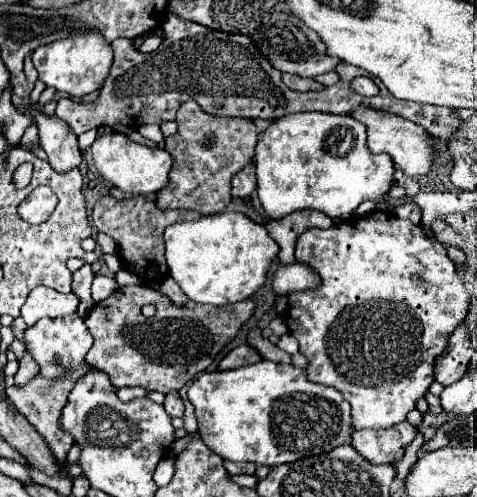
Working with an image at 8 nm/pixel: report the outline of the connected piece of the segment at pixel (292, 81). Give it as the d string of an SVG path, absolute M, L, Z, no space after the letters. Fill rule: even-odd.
M283 74L283 82L295 92L311 92L311 90L325 88L323 84L319 84L313 78L301 78L301 76L291 76L291 74Z

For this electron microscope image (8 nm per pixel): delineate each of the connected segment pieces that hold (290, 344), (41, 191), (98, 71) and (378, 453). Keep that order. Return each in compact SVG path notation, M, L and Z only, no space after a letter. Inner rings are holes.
M286 333L280 337L277 346L290 355L299 351L299 344L297 340L292 334L289 333Z
M41 186L41 188L35 188L19 204L19 216L29 224L41 224L51 216L55 206L57 206L57 196L51 192L51 188Z
M99 32L69 36L65 40L57 40L47 46L39 46L33 52L33 64L39 72L39 80L45 86L51 86L59 92L67 92L71 96L83 96L101 88L109 74L111 62L113 62L113 50Z
M403 422L389 430L357 430L351 446L371 464L395 464L415 436L417 428Z

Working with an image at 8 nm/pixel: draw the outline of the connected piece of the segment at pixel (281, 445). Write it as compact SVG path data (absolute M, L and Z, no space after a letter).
M261 360L251 366L241 366L227 372L201 374L189 386L189 400L195 406L201 440L219 456L231 462L253 462L265 466L277 466L301 460L305 456L319 456L331 452L339 444L351 442L353 424L349 402L335 390L329 388L325 394L317 394L317 384L307 380L307 372L293 364L277 364Z

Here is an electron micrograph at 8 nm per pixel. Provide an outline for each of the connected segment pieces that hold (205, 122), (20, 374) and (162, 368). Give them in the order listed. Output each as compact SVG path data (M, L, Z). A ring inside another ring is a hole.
M187 100L177 110L177 134L165 138L165 148L175 160L169 182L157 192L155 204L161 210L183 208L199 214L219 214L231 202L231 178L253 160L257 126L253 120L215 116L201 110L195 100Z
M25 354L25 358L23 358L21 364L19 364L19 370L17 370L17 374L15 374L15 384L17 384L17 386L27 384L29 380L35 378L37 372L39 372L39 368L37 368L35 360L33 360L29 354Z
M123 286L117 288L109 298L97 302L85 316L85 324L93 334L93 346L87 352L85 360L93 368L109 374L111 384L115 388L123 386L141 386L145 390L157 390L167 394L169 390L179 390L185 386L191 378L201 374L221 352L221 348L235 338L241 324L253 314L255 304L251 300L235 302L235 304L223 304L223 308L215 306L203 306L195 302L187 302L187 306L175 306L167 296L153 292L145 286ZM143 304L155 304L157 312L155 318L145 318L141 314Z

